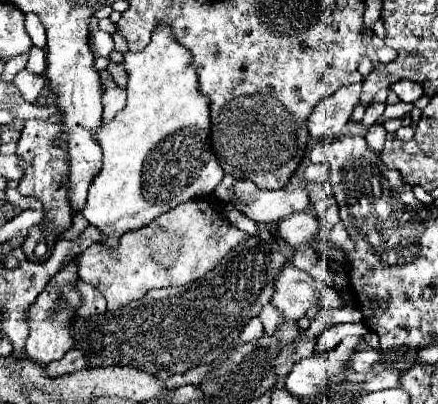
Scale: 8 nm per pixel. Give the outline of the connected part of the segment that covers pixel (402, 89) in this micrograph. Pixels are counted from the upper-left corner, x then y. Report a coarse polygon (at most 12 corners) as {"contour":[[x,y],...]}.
{"contour":[[396,81],[390,87],[400,101],[414,103],[422,97],[422,85]]}

